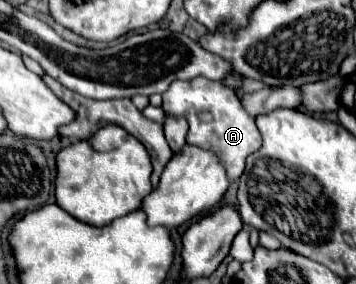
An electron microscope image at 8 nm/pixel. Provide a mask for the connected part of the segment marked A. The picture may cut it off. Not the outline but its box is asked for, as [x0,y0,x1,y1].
[163,76,261,182]

